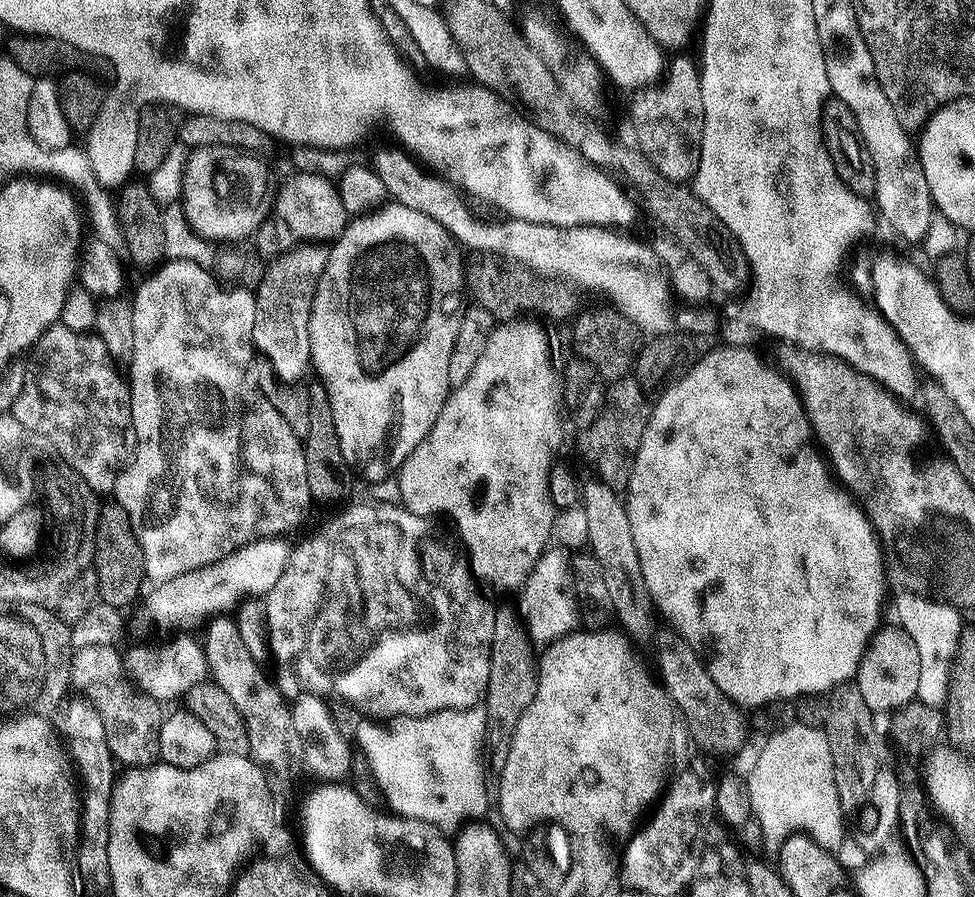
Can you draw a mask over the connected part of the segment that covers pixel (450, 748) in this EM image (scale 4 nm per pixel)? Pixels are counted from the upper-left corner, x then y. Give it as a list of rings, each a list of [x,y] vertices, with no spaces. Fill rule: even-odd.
[[[480,706],[462,710],[447,708],[428,716],[398,716],[383,722],[364,718],[354,740],[356,744],[360,743],[358,748],[369,764],[371,779],[380,787],[385,802],[389,804],[387,807],[395,815],[405,816],[408,820],[421,820],[445,834],[456,834],[475,817],[472,815],[484,796],[484,738],[480,734],[468,736],[472,724],[480,726],[483,722],[484,709]]]

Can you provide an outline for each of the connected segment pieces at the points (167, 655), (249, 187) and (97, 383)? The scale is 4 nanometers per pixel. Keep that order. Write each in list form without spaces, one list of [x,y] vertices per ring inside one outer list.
[[[176,634],[173,640],[161,644],[136,644],[124,656],[124,671],[128,679],[150,698],[161,702],[184,698],[191,687],[209,679],[208,663],[201,641],[192,634]]]
[[[202,146],[201,148],[191,149],[188,157],[188,162],[185,166],[184,172],[184,187],[182,195],[182,207],[184,210],[185,218],[187,218],[190,226],[200,236],[204,237],[209,242],[244,242],[255,234],[259,228],[264,224],[264,219],[268,216],[268,213],[272,210],[273,197],[268,196],[268,168],[259,160],[256,156],[251,156],[251,151],[243,148],[231,148],[230,146]]]
[[[59,322],[33,344],[24,364],[22,390],[10,415],[46,438],[57,454],[97,494],[111,493],[134,444],[130,387],[99,336],[75,332]]]

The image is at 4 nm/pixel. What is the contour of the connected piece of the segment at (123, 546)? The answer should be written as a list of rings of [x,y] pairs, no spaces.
[[[109,502],[96,513],[96,538],[94,541],[94,567],[98,578],[99,599],[121,610],[136,600],[140,587],[146,584],[144,555],[138,538],[132,532],[130,518],[119,504]]]

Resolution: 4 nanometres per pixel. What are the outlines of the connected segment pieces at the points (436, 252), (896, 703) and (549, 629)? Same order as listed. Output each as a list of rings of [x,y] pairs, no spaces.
[[[395,202],[349,219],[344,227],[344,233],[337,236],[328,248],[328,261],[322,270],[314,294],[313,309],[310,310],[310,354],[311,371],[317,372],[322,381],[326,394],[330,398],[330,410],[334,410],[334,430],[338,430],[338,442],[342,446],[342,458],[346,458],[349,469],[353,473],[361,472],[368,482],[387,480],[393,474],[399,473],[402,462],[430,434],[430,426],[442,414],[442,406],[450,394],[448,387],[448,371],[450,370],[450,353],[454,350],[454,340],[458,338],[460,325],[460,291],[466,288],[466,260],[456,239],[444,229],[441,224],[434,222],[426,214],[418,214],[418,210],[410,210],[410,206],[402,206]]]
[[[899,626],[893,628],[877,627],[868,641],[868,649],[862,654],[854,682],[862,694],[863,701],[873,714],[891,714],[917,699],[918,651],[906,630]]]
[[[560,550],[545,551],[518,592],[521,596],[518,611],[526,621],[527,635],[537,641],[540,639],[551,642],[558,636],[567,636],[569,632],[577,631],[578,628],[578,605],[576,594],[572,591],[570,560],[563,555],[567,556]]]

